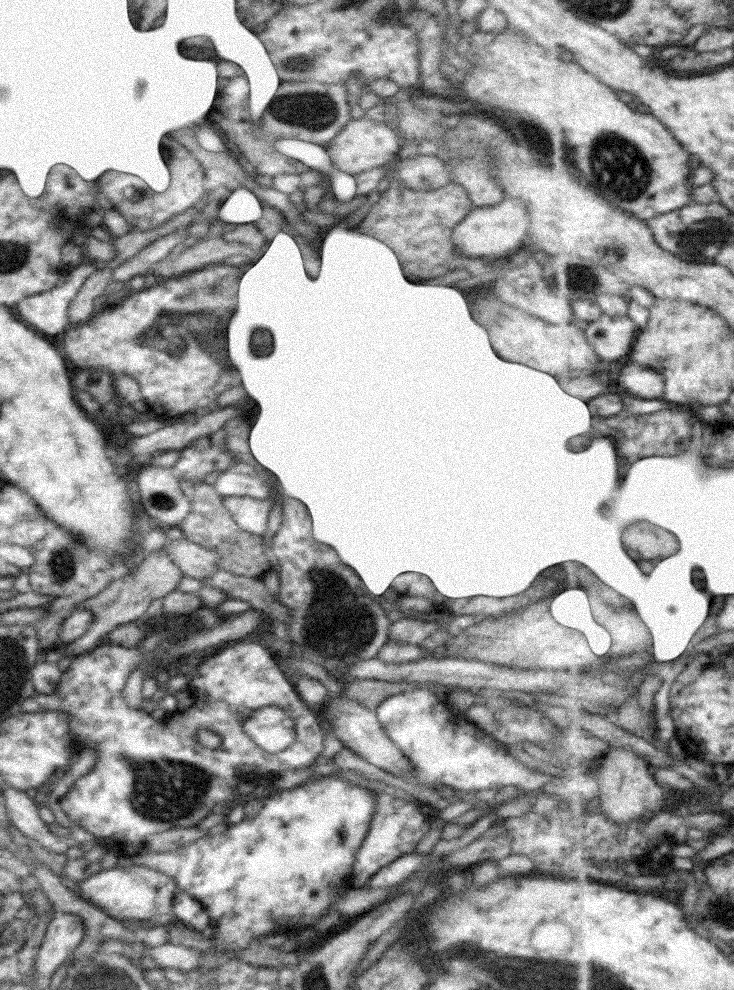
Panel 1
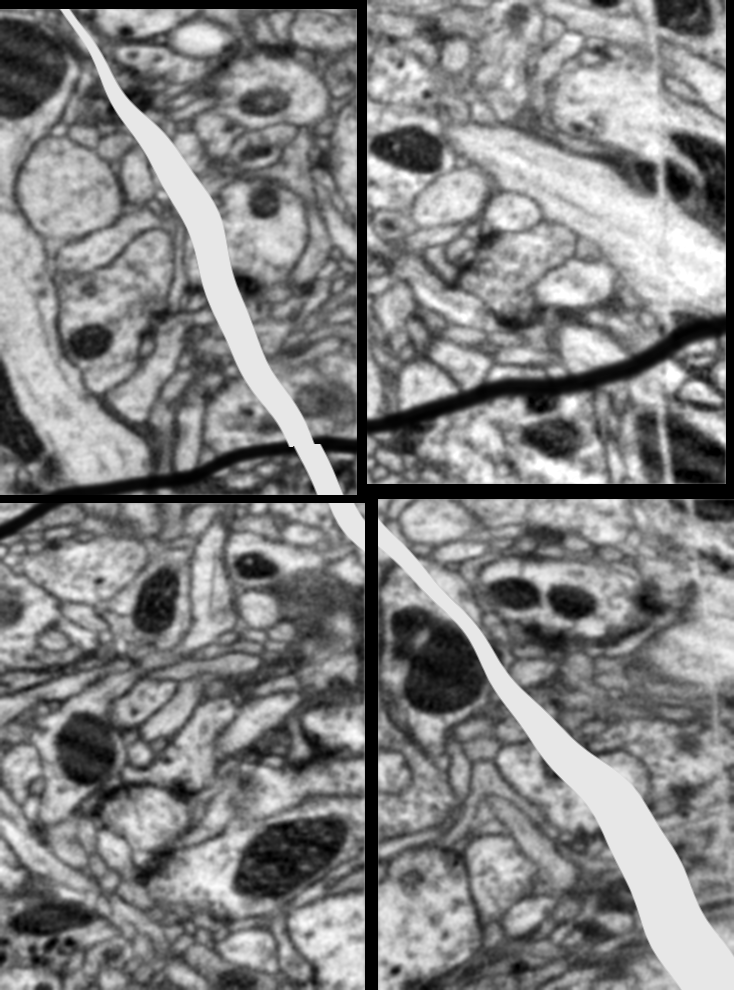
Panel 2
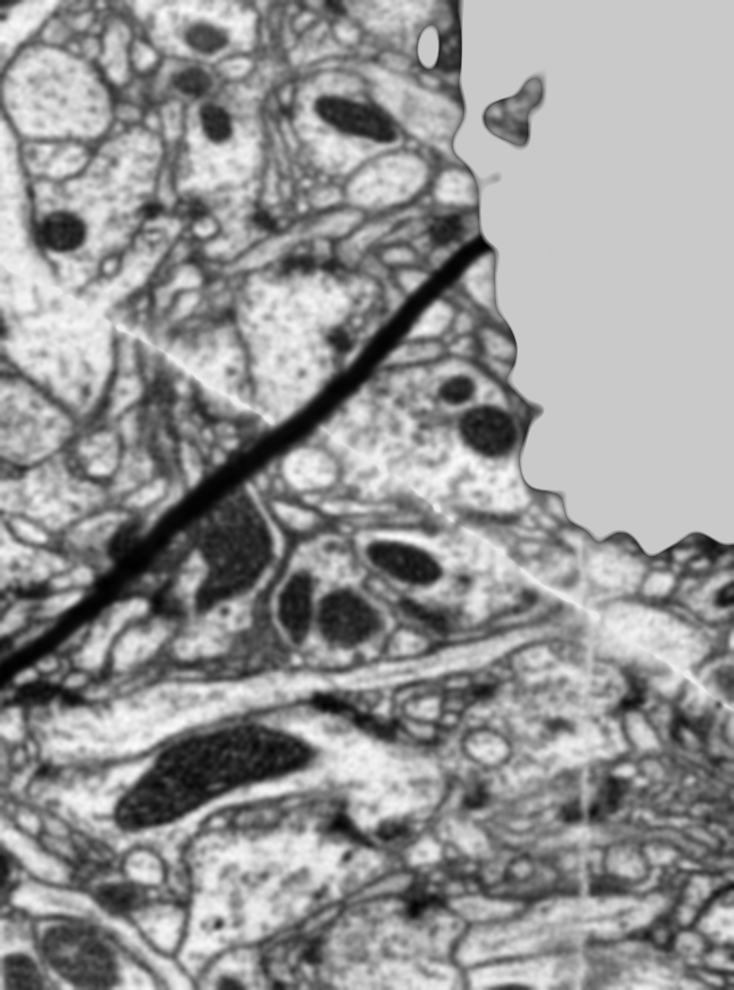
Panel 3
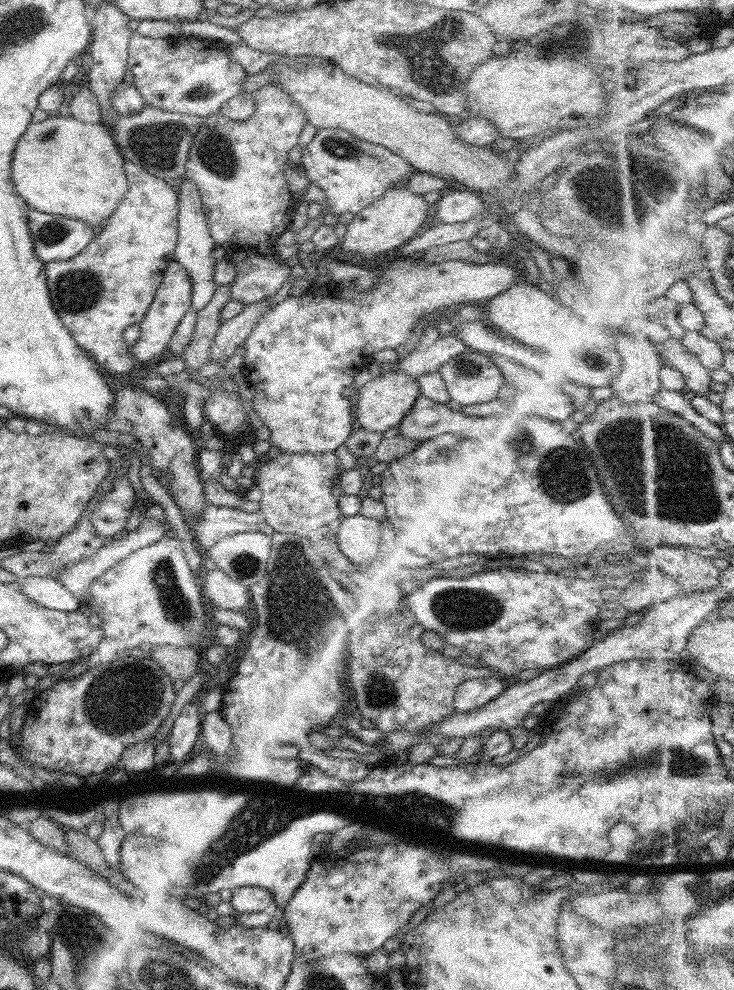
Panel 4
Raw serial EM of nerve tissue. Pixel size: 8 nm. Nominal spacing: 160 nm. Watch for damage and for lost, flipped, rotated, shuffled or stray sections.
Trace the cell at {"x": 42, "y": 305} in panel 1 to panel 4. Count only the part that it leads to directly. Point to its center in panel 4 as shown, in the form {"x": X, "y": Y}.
{"x": 172, "y": 301}

